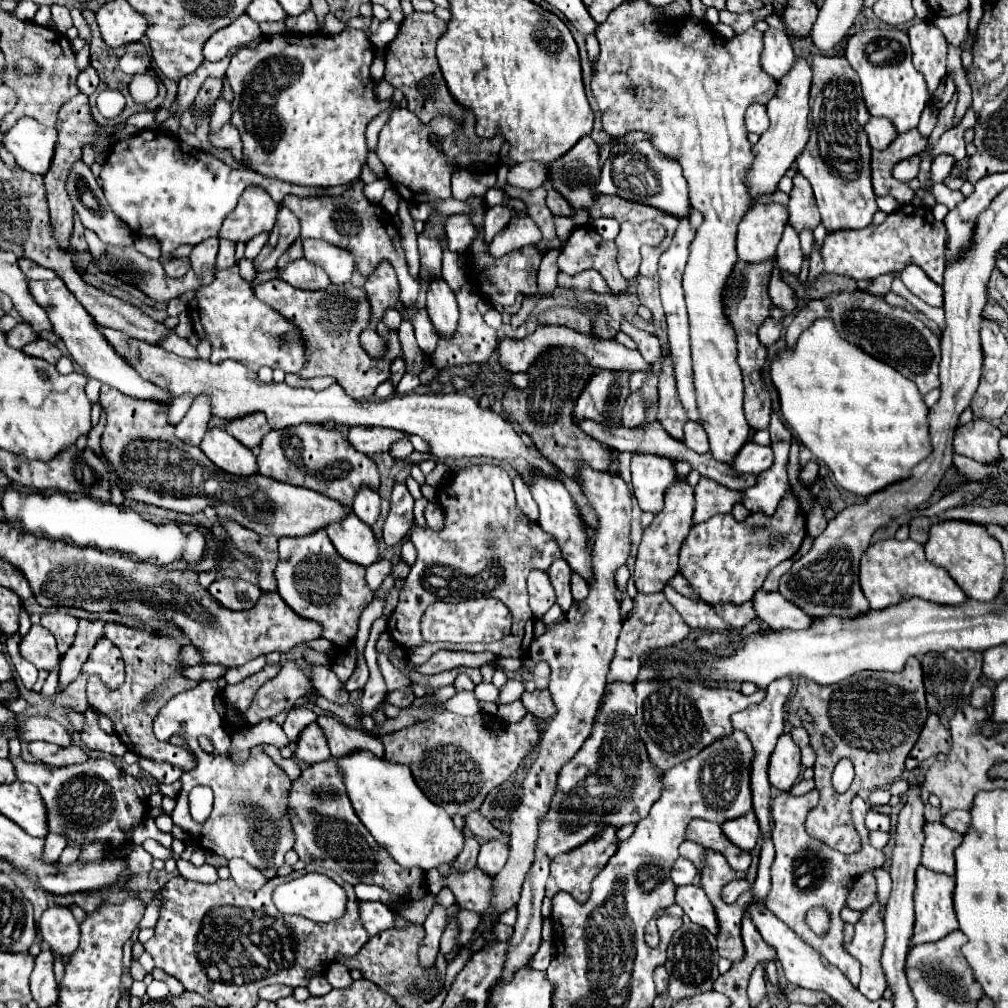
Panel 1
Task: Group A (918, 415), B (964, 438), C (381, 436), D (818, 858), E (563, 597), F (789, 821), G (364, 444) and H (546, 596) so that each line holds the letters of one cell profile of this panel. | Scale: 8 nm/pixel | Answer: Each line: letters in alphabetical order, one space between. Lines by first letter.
A
B
C G
D F
E
H

